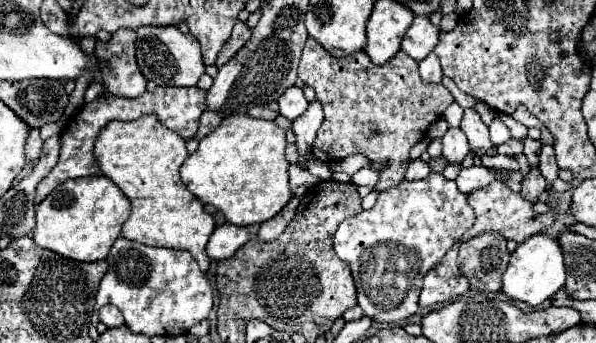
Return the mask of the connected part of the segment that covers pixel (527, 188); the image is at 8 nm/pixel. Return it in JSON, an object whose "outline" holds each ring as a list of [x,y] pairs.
{"outline":[[[531,167],[531,171],[527,173],[527,177],[521,183],[521,197],[535,203],[539,199],[539,193],[547,187],[547,181],[541,179],[541,173],[537,171],[537,167]]]}

